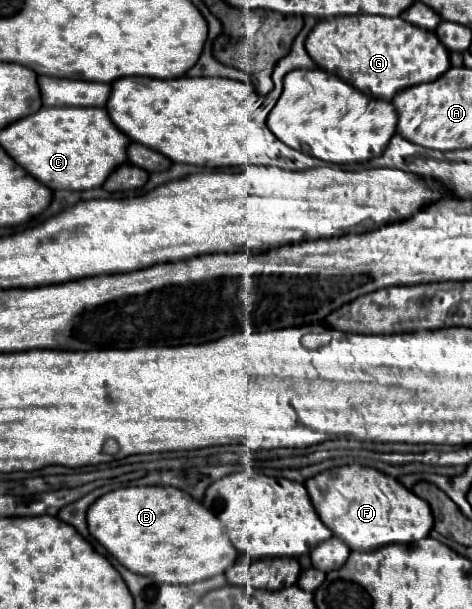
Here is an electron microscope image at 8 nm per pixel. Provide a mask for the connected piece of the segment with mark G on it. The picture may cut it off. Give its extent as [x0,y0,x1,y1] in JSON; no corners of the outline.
[305,16,449,100]

